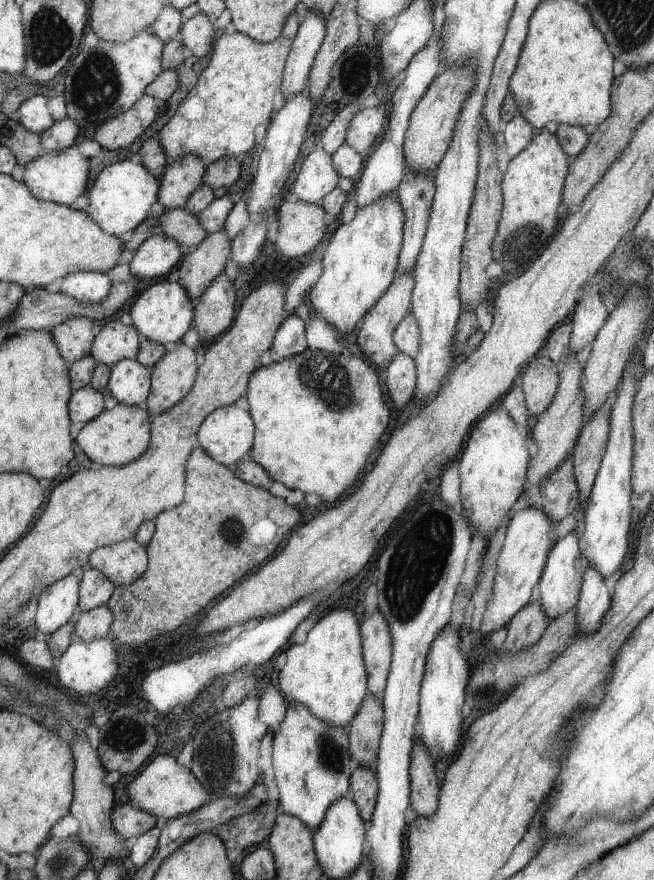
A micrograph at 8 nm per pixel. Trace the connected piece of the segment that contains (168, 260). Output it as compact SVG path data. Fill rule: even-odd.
M158 232L147 238L138 248L130 262L131 274L144 278L164 278L170 270L179 266L183 260L183 249L179 240Z

